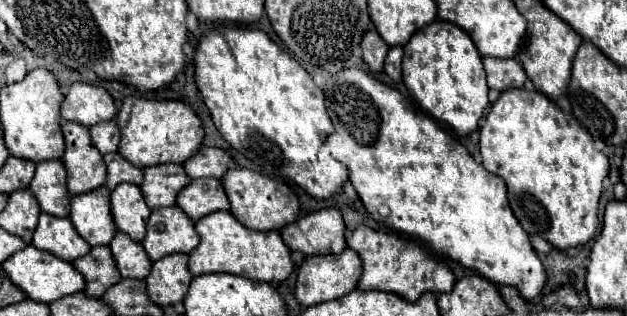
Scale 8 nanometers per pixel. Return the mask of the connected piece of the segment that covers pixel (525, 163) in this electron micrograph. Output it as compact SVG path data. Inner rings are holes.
M509 88L503 90L499 100L491 106L481 126L481 158L483 166L505 180L509 206L519 224L529 234L539 234L559 250L587 244L599 226L597 206L601 196L601 182L609 174L609 160L603 152L595 150L593 138L571 114L563 112L553 100L539 90Z

